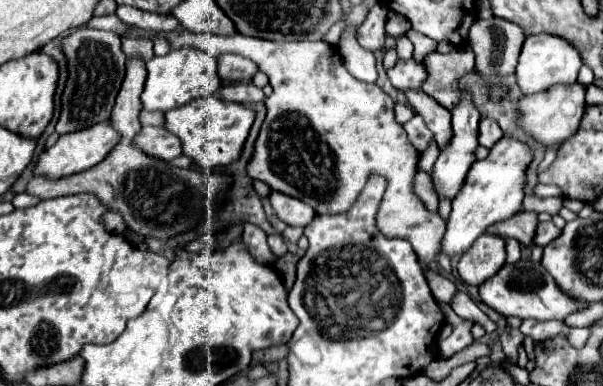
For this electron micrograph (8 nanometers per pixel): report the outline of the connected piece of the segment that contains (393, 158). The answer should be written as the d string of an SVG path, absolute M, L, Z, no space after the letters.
M127 26L125 36L127 38L157 36L171 42L173 50L181 46L195 46L197 50L203 50L211 54L213 58L217 58L219 54L229 54L229 52L239 54L243 58L251 58L257 64L257 68L269 76L273 94L265 100L267 116L255 140L253 156L247 162L247 174L251 178L259 178L267 182L271 190L279 190L287 196L307 202L317 214L341 214L349 210L355 204L355 198L363 192L367 176L379 174L387 178L387 190L377 210L377 218L375 218L377 228L387 238L403 238L411 242L419 260L423 260L425 264L431 262L439 254L439 242L445 234L447 222L439 216L439 212L427 210L427 206L423 206L423 200L413 194L415 192L413 180L417 174L419 152L415 150L415 146L411 146L407 132L395 120L395 102L377 84L367 84L351 76L331 44L327 44L325 40L275 42L275 40L263 40L263 38L253 38L245 34L235 34L229 38L229 36L217 36L217 34L193 34L183 28L173 30L173 32L159 32L159 30L143 30L137 26Z

